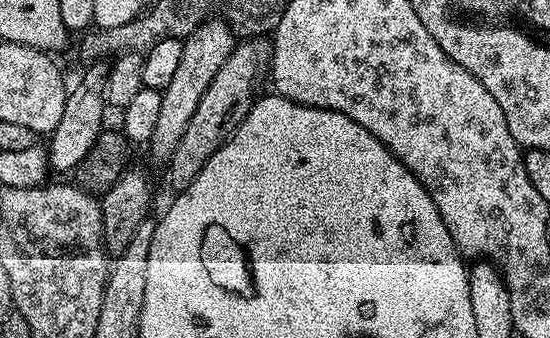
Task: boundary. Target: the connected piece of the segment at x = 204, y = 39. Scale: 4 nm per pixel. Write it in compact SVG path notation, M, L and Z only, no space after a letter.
M221 20L205 22L200 28L196 28L196 32L184 39L180 64L172 76L172 84L162 90L160 117L156 119L156 132L152 132L148 143L150 154L156 161L169 163L176 144L180 144L180 136L184 136L184 128L188 128L188 120L192 120L200 99L203 98L204 92L208 92L208 84L212 84L216 72L224 68L224 60L228 60L235 45L234 31Z

